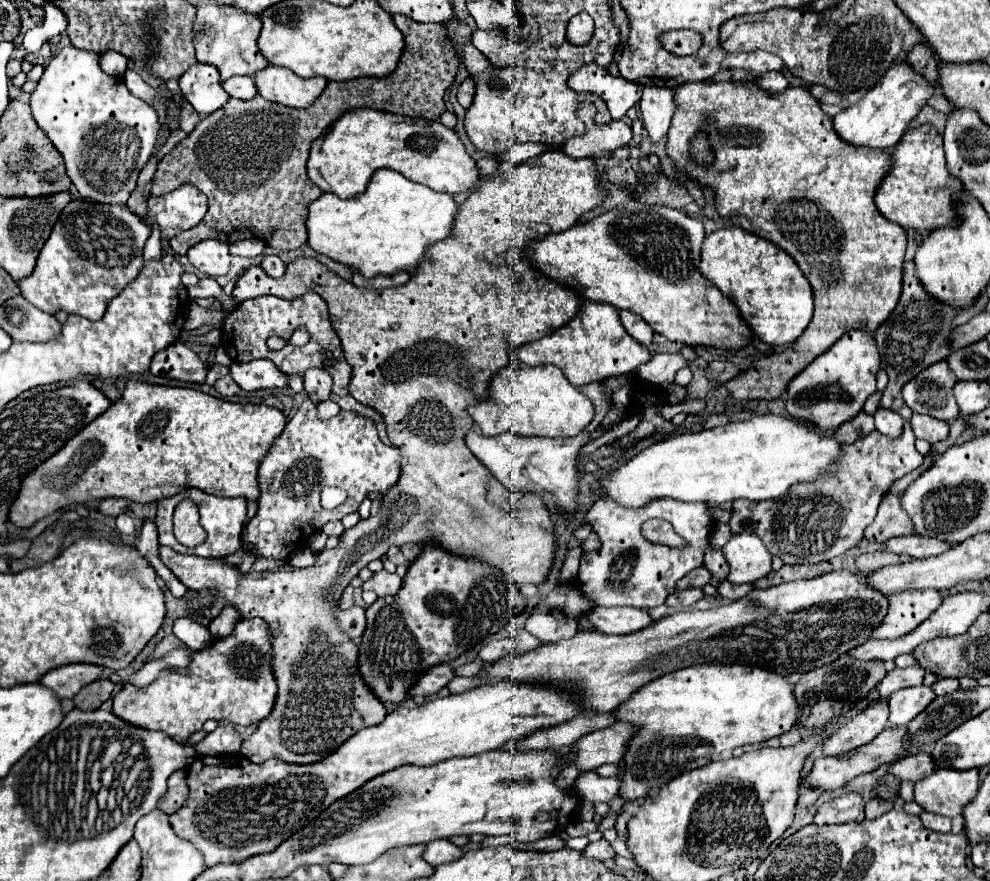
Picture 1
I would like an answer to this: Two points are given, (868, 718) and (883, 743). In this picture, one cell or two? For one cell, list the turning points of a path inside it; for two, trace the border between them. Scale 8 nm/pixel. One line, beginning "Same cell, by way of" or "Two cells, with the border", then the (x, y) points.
Two cells, with the border (824, 755), (841, 756), (846, 752), (851, 752), (860, 746), (864, 746), (864, 744), (869, 744), (888, 725)

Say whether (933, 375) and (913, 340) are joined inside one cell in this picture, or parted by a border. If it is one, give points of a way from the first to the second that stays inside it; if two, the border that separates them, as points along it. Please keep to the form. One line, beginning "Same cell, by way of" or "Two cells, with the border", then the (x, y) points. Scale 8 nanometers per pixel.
Two cells, with the border (913, 413), (913, 410), (904, 402), (904, 397), (901, 393), (902, 386), (908, 380), (915, 378), (924, 368), (928, 368), (928, 366), (946, 359)

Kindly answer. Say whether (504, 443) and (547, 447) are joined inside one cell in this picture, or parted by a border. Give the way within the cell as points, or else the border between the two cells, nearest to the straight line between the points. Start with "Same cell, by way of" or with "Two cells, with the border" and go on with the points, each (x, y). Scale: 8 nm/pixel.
Same cell, by way of (526, 443)

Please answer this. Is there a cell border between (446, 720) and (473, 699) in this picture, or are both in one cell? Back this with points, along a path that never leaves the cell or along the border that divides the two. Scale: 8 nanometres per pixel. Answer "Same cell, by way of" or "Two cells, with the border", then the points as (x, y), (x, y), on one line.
Same cell, by way of (459, 711)

